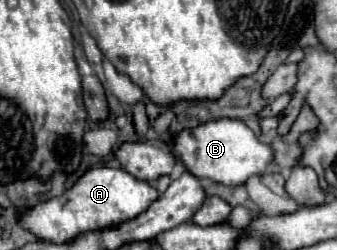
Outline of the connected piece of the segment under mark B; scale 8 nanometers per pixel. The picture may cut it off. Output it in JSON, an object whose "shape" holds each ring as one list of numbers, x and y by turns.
{"shape":[[219,119,199,125,189,131,181,131,173,139,173,151,193,175,223,183,227,187,243,185,249,177,265,173,275,159,275,151,269,143,261,141,243,121]]}

